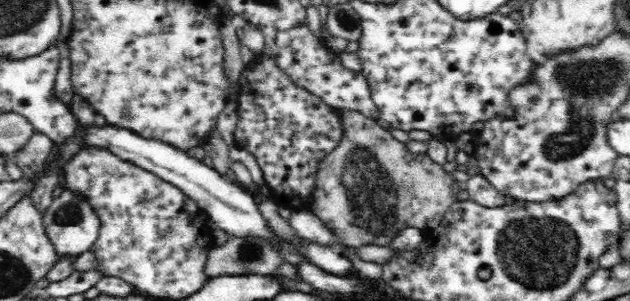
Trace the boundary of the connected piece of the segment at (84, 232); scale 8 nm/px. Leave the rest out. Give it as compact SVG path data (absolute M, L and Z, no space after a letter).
M64 189L64 192L54 198L46 216L43 217L44 228L49 236L50 242L54 244L58 254L72 254L79 256L85 251L90 250L97 236L101 225L100 217L94 210L90 198L79 192L79 190Z

